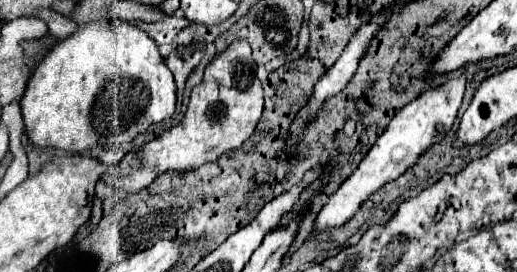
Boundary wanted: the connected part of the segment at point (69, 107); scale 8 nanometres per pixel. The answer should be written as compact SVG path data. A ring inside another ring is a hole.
M107 20L107 22L91 22L91 24L85 24L85 26L79 26L77 32L73 32L69 38L61 40L59 44L55 44L53 50L39 62L39 66L31 74L31 78L27 82L27 88L25 88L25 94L23 94L19 104L21 104L23 122L25 122L25 134L27 134L29 142L35 148L51 146L51 148L61 148L61 150L69 150L69 152L83 152L83 150L89 150L89 148L93 148L97 144L101 144L101 146L113 144L115 146L115 144L131 142L137 134L145 132L151 124L157 124L157 122L173 116L175 104L177 104L177 86L175 86L171 70L165 66L165 60L159 54L157 44L143 30L139 30L137 26L133 26L129 22L109 22Z

